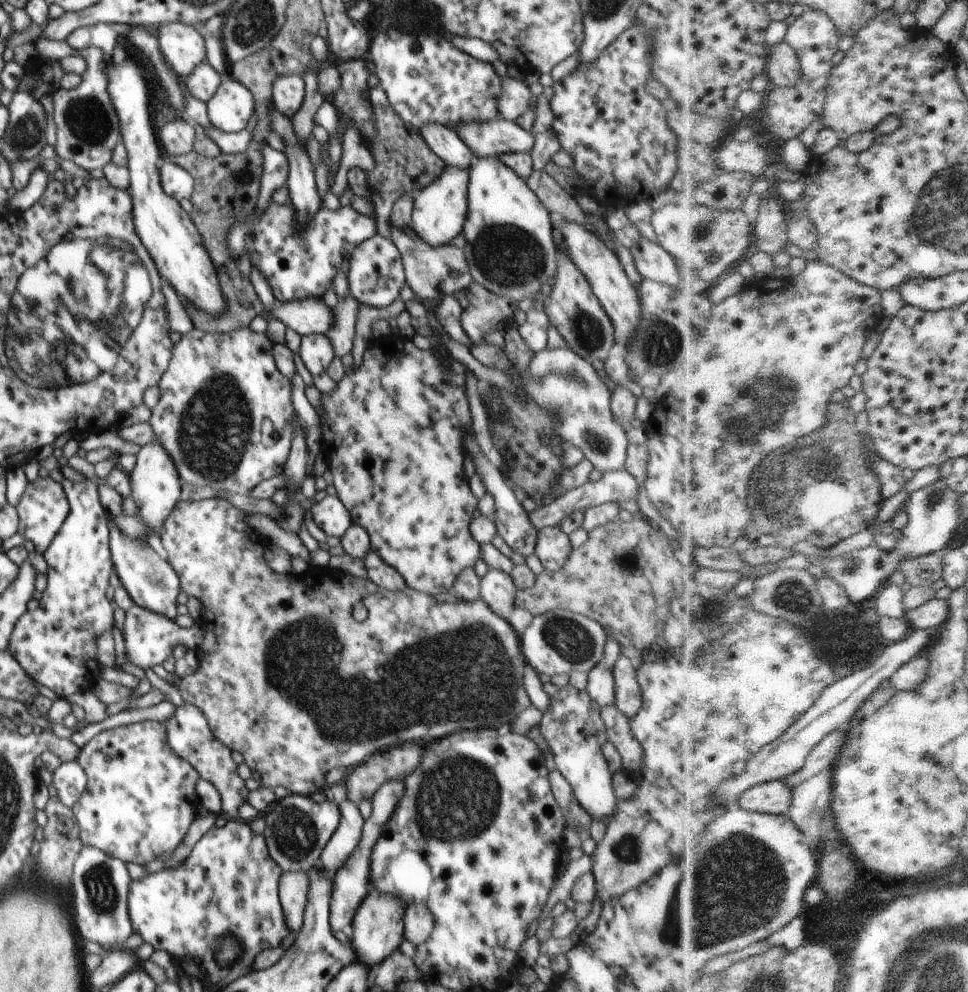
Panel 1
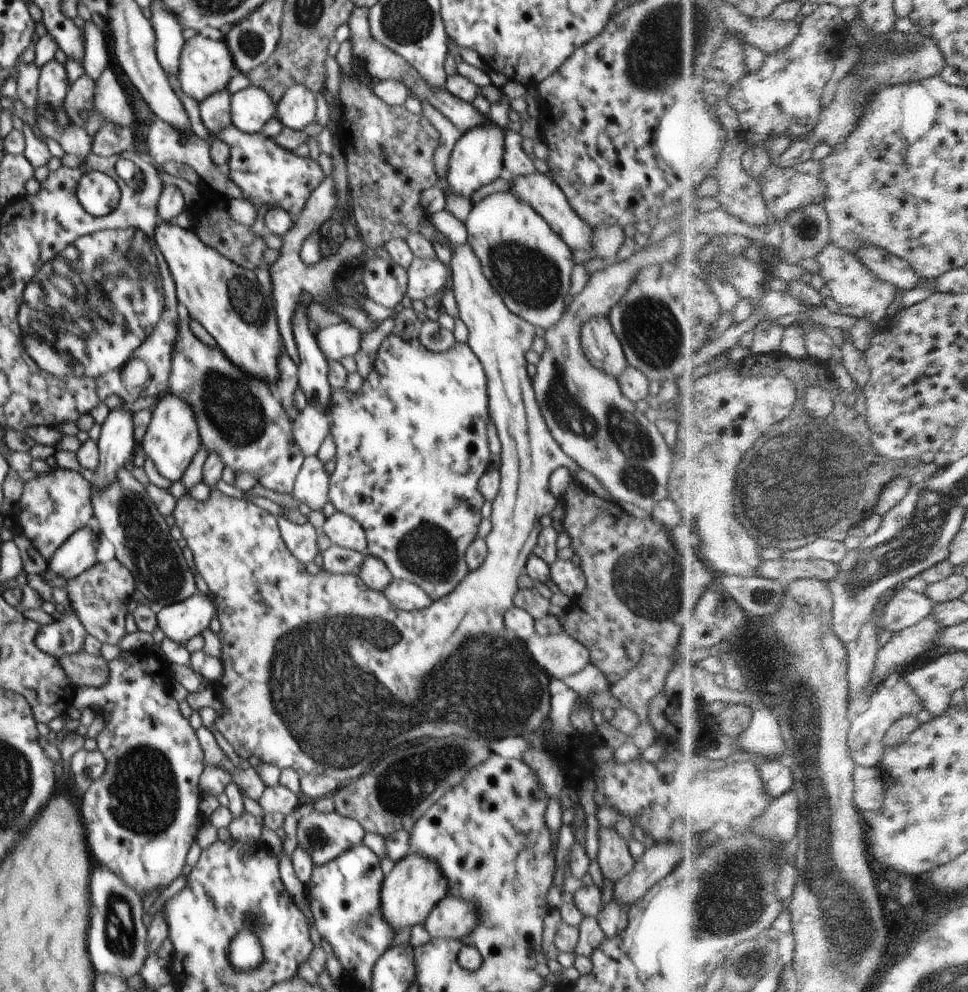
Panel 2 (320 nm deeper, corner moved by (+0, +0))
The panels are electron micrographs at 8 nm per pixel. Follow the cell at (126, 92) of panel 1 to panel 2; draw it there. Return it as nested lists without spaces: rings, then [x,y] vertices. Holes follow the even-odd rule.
[[[159,222],[153,244],[163,254],[176,285],[177,300],[189,312],[190,318],[200,322],[232,364],[267,385],[277,386],[279,356],[286,350],[282,345],[275,307],[271,304],[272,294],[258,282],[255,272],[241,267],[229,256],[204,244],[189,228],[183,229],[174,223]]]

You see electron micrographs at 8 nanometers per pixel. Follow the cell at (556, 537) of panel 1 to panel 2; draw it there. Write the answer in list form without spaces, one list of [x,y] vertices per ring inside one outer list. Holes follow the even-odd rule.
[[[557,558],[549,565],[551,580],[558,586],[562,594],[566,594],[571,600],[576,600],[586,586],[585,574],[581,565],[576,565],[569,560]]]

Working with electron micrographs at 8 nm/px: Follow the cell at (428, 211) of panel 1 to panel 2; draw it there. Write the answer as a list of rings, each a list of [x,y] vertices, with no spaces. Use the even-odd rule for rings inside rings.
[[[491,119],[464,132],[454,145],[449,158],[447,190],[444,192],[462,195],[470,199],[472,192],[476,192],[482,186],[488,186],[490,182],[496,180],[499,176],[505,175],[503,166],[504,151],[505,130]]]

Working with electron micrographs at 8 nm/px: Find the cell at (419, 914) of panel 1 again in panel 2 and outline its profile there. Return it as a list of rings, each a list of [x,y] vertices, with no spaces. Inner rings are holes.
[[[446,895],[428,913],[424,925],[432,938],[463,939],[479,924],[477,908],[466,899]]]

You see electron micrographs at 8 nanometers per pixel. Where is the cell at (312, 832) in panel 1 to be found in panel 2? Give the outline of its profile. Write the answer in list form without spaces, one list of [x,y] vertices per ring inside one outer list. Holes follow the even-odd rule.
[[[314,810],[312,814],[305,817],[299,816],[297,824],[298,845],[310,854],[315,866],[334,860],[356,845],[364,845],[363,838],[365,834],[364,828],[357,820],[342,816],[336,811],[319,813]]]

